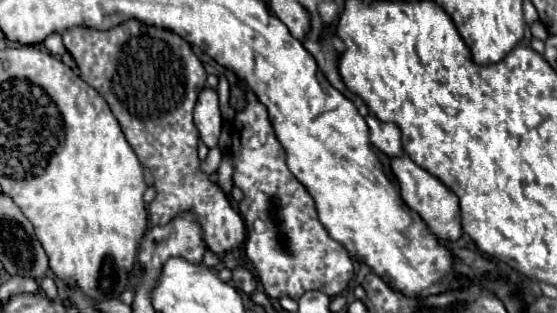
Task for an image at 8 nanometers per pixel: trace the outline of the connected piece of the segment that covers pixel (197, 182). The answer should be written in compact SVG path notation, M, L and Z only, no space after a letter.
M128 19L108 31L98 31L98 29L88 29L88 27L72 27L62 33L62 39L80 69L80 77L106 99L106 103L110 105L118 123L122 125L122 131L124 131L128 143L136 151L140 163L152 171L156 197L148 205L150 223L166 225L182 213L192 213L198 217L198 223L202 229L202 239L212 253L216 253L218 257L224 257L228 251L240 247L246 239L244 219L230 205L224 191L216 183L210 183L208 175L204 175L200 171L200 159L196 155L200 133L192 121L192 109L194 109L198 93L204 89L206 71L204 71L200 59L196 57L196 53L192 51L192 45L170 29L144 25L136 19Z

